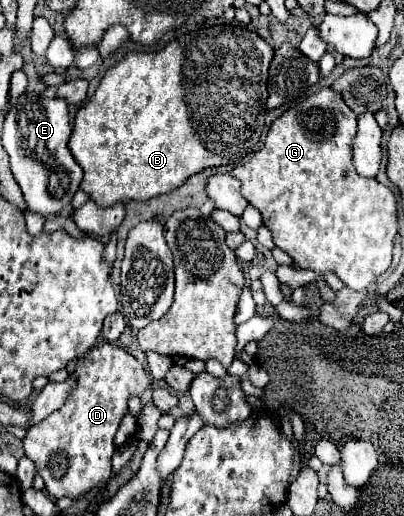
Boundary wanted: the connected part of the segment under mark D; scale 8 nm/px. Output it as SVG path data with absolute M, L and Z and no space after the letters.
M107 341L95 345L77 361L75 375L75 395L71 395L61 409L33 425L23 439L25 455L35 463L47 493L57 499L77 499L111 477L111 457L115 453L113 437L127 411L127 401L131 395L141 395L149 387L149 377L141 363Z

